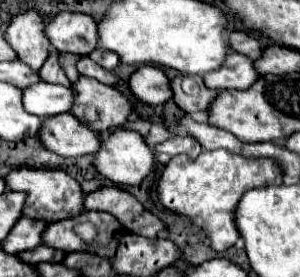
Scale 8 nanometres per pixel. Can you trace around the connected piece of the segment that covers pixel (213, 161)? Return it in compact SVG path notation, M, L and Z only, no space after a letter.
M207 150L195 160L185 154L173 156L161 174L157 192L165 208L187 218L203 218L213 250L223 252L231 248L241 236L235 224L235 210L241 196L259 186L281 184L283 176L281 164L273 158L243 158L227 150Z

